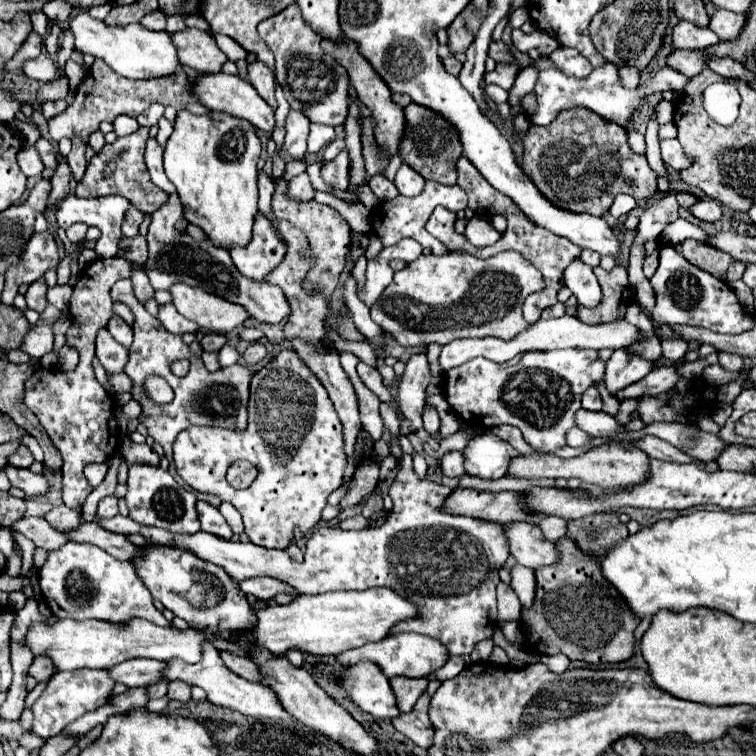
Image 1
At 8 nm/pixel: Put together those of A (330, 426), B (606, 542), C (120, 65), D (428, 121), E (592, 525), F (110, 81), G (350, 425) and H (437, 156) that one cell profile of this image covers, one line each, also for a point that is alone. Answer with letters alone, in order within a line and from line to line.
A
B E
C
D H
F
G

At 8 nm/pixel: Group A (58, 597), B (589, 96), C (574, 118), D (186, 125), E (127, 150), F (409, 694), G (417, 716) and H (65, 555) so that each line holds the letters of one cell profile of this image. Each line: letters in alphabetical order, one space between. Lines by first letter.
A H
B
C
D
E
F
G

